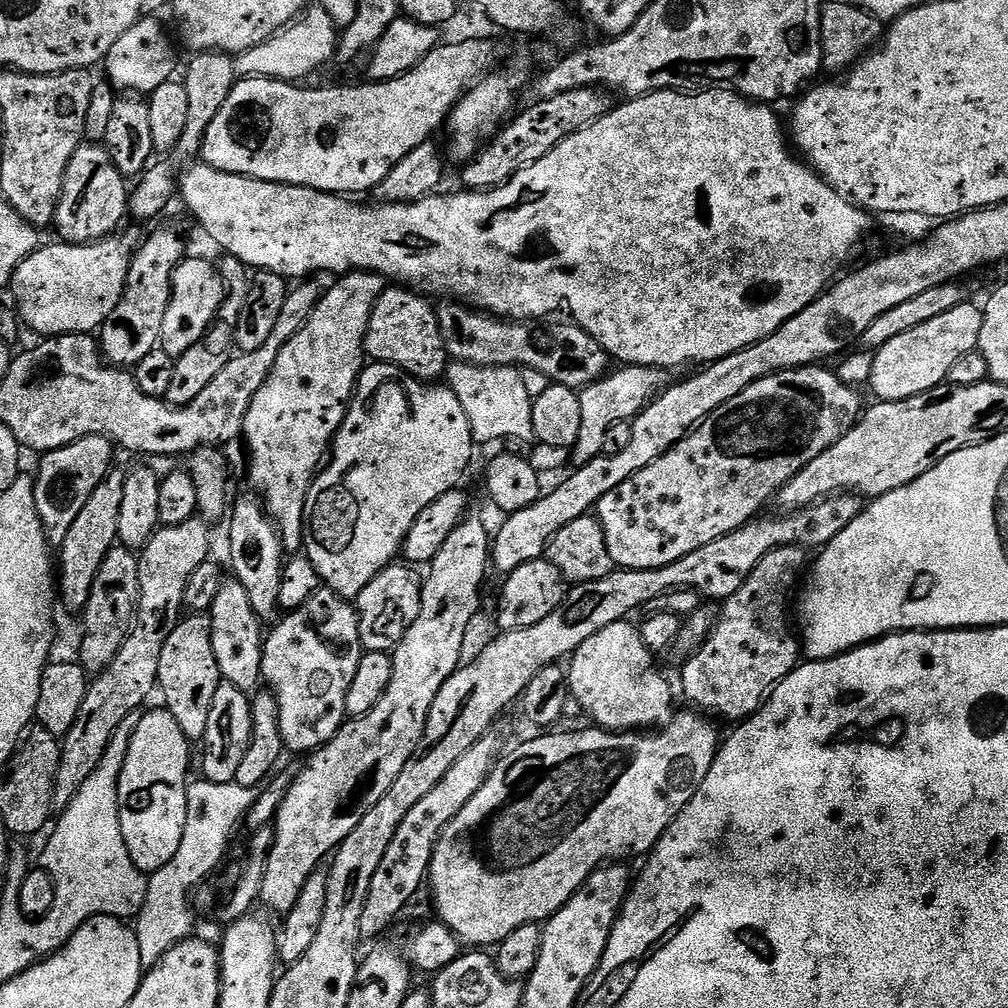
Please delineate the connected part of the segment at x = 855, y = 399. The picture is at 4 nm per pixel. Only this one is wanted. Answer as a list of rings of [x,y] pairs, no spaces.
[[[824,366],[788,368],[746,386],[738,398],[718,406],[666,455],[638,470],[634,478],[626,478],[622,486],[610,490],[596,503],[594,515],[606,534],[606,550],[610,550],[613,565],[620,570],[670,566],[670,562],[686,558],[686,554],[707,546],[714,538],[722,538],[722,534],[730,534],[757,519],[771,496],[773,499],[790,478],[810,466],[818,454],[830,450],[855,426],[862,415],[860,395]]]

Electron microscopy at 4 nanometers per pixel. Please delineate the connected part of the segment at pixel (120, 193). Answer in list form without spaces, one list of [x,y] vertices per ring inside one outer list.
[[[88,142],[78,149],[70,166],[66,166],[64,185],[60,201],[56,207],[54,229],[61,241],[66,244],[92,244],[113,235],[116,228],[129,215],[129,185],[126,178],[110,162],[110,154],[99,143]]]

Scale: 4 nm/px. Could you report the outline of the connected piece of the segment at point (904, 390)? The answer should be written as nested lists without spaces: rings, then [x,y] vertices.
[[[965,302],[954,306],[954,310],[946,310],[946,314],[938,314],[938,318],[923,326],[914,326],[914,330],[906,330],[906,334],[898,334],[898,338],[886,342],[886,346],[875,349],[870,381],[875,399],[880,402],[905,400],[941,387],[957,358],[979,349],[983,317],[983,311],[977,305],[975,308],[971,302]]]

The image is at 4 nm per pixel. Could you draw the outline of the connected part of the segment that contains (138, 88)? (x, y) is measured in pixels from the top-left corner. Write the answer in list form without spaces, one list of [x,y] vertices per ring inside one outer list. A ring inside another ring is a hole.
[[[144,17],[128,28],[105,56],[107,79],[117,91],[128,90],[130,94],[148,96],[175,77],[176,54],[167,34],[157,22],[153,17]]]

